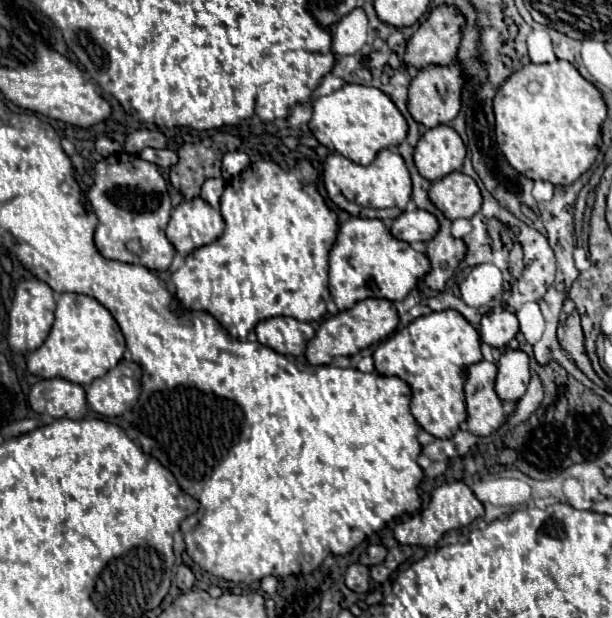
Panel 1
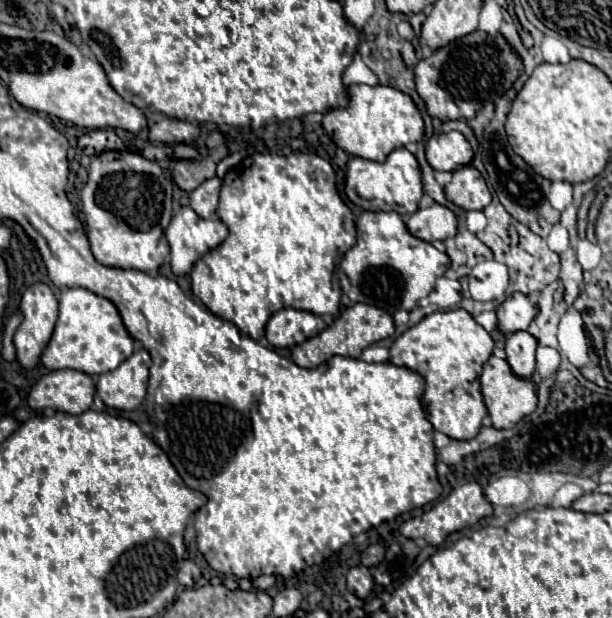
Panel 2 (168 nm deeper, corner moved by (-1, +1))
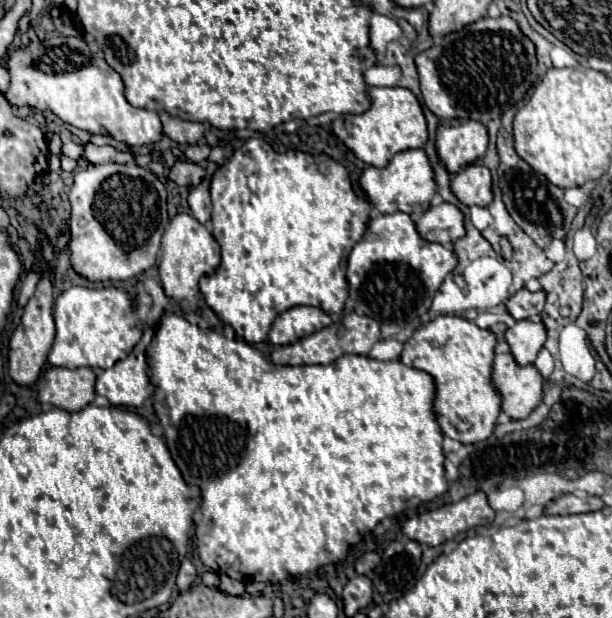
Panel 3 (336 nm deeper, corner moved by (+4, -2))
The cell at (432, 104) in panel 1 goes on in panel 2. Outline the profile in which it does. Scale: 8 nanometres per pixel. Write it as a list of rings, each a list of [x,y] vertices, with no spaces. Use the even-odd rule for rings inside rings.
[[[475,30],[463,38],[457,38],[453,42],[449,42],[447,46],[437,48],[429,58],[419,60],[419,64],[415,66],[415,82],[417,82],[417,92],[421,94],[421,98],[425,100],[427,112],[433,118],[441,118],[445,120],[471,120],[475,118],[477,110],[493,100],[495,96],[503,96],[507,90],[513,88],[513,82],[523,74],[523,62],[521,56],[517,54],[517,50],[513,48],[513,44],[503,38],[501,34],[497,36],[489,36],[483,30]]]

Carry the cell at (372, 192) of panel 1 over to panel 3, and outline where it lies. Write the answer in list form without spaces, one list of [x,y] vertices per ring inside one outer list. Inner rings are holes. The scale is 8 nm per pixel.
[[[408,149],[400,151],[392,157],[392,161],[384,167],[366,167],[360,173],[360,189],[366,193],[368,201],[380,211],[380,213],[408,213],[412,217],[422,215],[430,207],[430,199],[436,193],[434,185],[434,171],[428,163],[428,157],[422,149]]]

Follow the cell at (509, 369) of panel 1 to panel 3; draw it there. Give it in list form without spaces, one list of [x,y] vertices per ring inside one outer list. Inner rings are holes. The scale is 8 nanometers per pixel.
[[[516,321],[514,327],[506,331],[506,341],[510,345],[510,353],[514,355],[516,363],[520,367],[534,363],[540,347],[544,345],[546,329],[542,323],[530,323],[530,321]]]

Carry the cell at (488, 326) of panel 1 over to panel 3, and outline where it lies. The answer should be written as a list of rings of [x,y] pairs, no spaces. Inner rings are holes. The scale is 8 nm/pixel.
[[[520,289],[508,299],[506,309],[516,321],[520,321],[520,319],[528,319],[532,315],[538,315],[544,309],[544,301],[546,301],[544,291],[530,293],[528,289]]]

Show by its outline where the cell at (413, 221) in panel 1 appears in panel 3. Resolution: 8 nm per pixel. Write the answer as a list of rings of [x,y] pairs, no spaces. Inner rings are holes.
[[[440,203],[436,207],[430,207],[428,213],[424,213],[420,221],[416,221],[416,231],[430,243],[446,245],[464,237],[464,215],[458,207]]]

